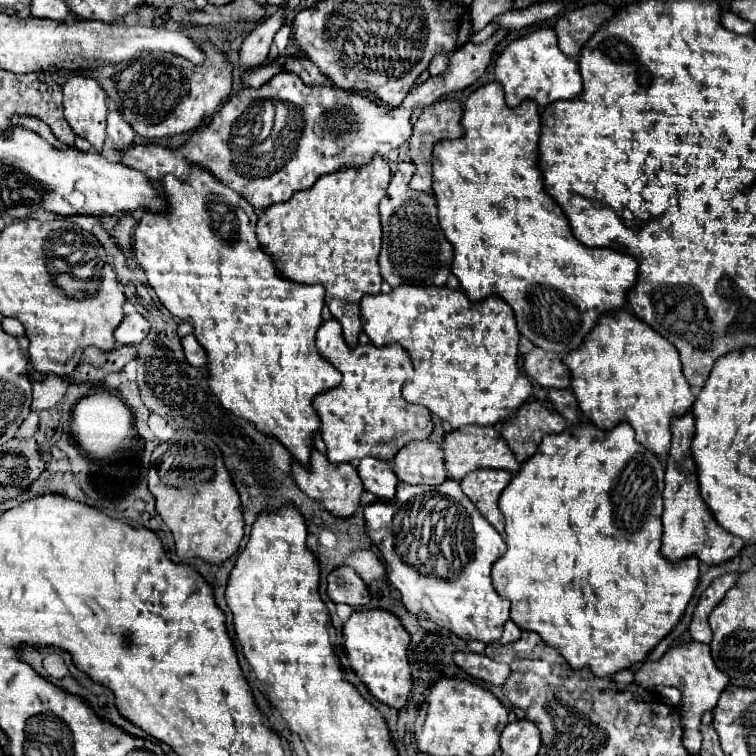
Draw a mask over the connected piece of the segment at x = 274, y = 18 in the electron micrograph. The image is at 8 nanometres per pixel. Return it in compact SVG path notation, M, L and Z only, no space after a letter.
M288 2L280 4L280 8L270 18L266 18L262 24L258 24L258 28L254 32L250 32L248 38L244 40L242 50L240 50L240 64L244 70L252 70L256 66L262 66L262 62L266 62L270 44L272 44L276 32L284 24L286 6L288 6Z

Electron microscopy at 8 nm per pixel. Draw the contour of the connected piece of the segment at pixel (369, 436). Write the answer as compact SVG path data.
M332 318L324 322L318 332L316 332L316 346L318 352L324 360L330 364L336 364L338 372L342 374L342 384L334 390L328 390L326 394L320 394L314 400L314 408L320 416L320 436L326 442L328 448L328 460L330 462L352 462L352 460L362 460L366 456L378 458L378 460L392 460L402 446L406 446L410 440L426 440L434 428L430 412L424 406L408 404L400 390L406 378L412 374L412 364L408 352L400 348L398 344L390 348L376 348L374 344L358 344L356 348L348 348L344 338L342 338L342 328L340 324Z

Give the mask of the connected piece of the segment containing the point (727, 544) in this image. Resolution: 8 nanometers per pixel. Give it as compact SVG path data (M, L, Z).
M684 414L680 418L672 420L672 448L670 456L666 460L666 478L664 478L664 514L662 514L662 556L670 562L680 562L684 558L696 556L700 562L718 566L722 562L732 560L740 554L744 542L730 532L724 532L712 520L712 512L708 512L708 506L704 504L700 490L698 490L698 478L696 478L696 464L690 452L690 440L694 434L694 418L692 414Z

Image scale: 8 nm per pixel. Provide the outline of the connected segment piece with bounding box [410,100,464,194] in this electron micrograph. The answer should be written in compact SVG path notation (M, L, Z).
M440 100L428 108L424 108L424 112L420 114L420 118L414 124L414 132L410 138L410 154L412 154L412 162L418 166L416 176L412 176L410 180L410 188L420 190L424 194L432 194L432 150L434 144L440 140L454 140L454 138L462 138L464 136L464 128L462 128L462 104L460 102L452 102L452 100Z

